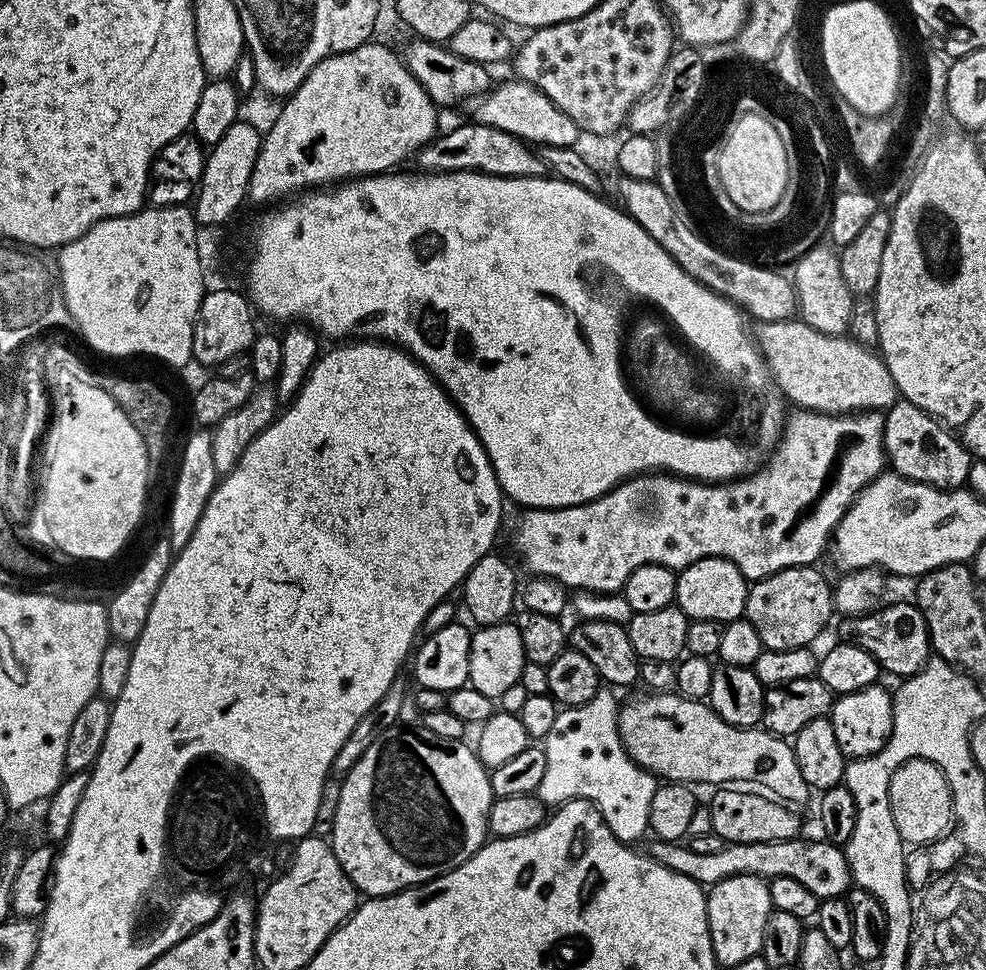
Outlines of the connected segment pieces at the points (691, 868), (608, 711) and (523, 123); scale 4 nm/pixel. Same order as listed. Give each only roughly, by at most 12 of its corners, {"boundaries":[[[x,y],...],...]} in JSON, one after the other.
{"boundaries":[[[826,839],[725,843],[698,854],[651,841],[647,855],[701,886],[750,874],[795,878],[820,901],[853,887]],[[617,693],[561,707],[545,806],[588,800],[618,839],[649,831],[657,777],[628,756]],[[519,78],[471,101],[475,123],[532,146],[570,148],[582,133]]]}

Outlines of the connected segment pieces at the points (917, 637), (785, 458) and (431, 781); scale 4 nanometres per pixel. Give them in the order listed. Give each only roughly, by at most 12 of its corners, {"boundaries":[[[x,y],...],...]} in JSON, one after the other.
{"boundaries":[[[915,603],[841,619],[885,673],[913,676],[932,640]],[[796,410],[727,482],[657,470],[530,508],[533,576],[817,563],[886,468],[879,411]],[[383,732],[336,796],[357,893],[393,896],[485,844],[464,740]]]}

